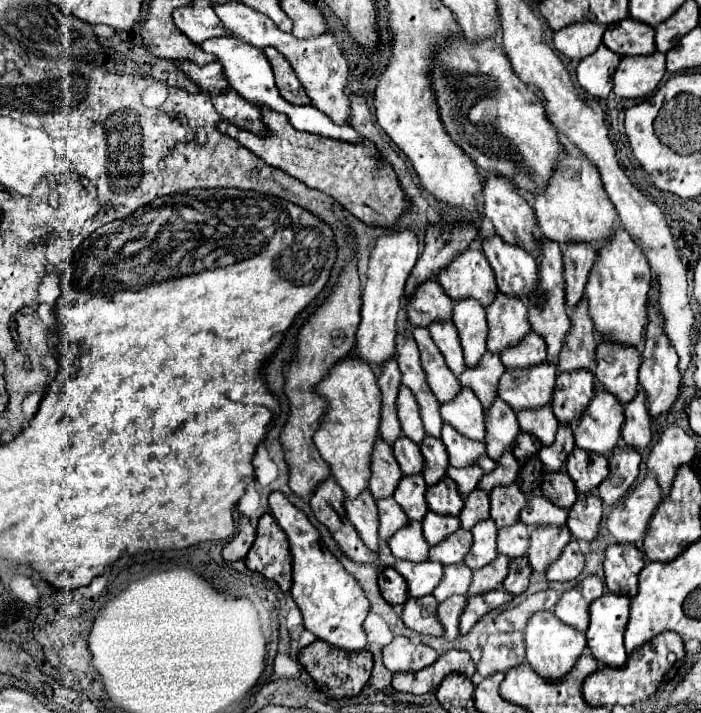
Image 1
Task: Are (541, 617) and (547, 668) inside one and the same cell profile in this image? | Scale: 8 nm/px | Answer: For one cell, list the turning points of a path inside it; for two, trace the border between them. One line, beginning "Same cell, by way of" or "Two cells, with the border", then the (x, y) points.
Same cell, by way of (540, 663)

